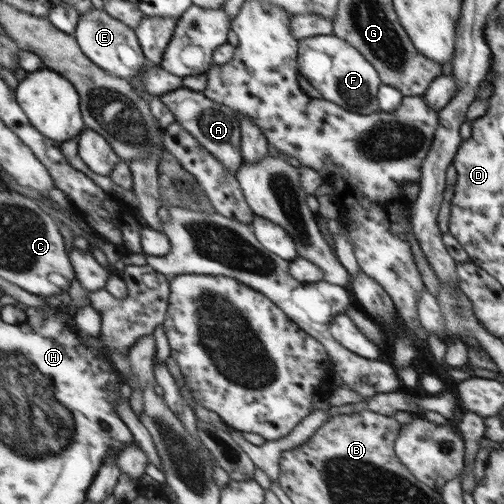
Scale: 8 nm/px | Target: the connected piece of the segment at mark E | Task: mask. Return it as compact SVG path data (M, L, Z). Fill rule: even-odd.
M92 8L87 13L80 15L80 22L78 22L77 30L73 36L77 39L82 52L94 64L105 69L110 75L131 80L139 76L139 72L147 62L142 50L140 50L141 44L138 44L134 31L125 22L118 20L117 17L110 16L110 13Z

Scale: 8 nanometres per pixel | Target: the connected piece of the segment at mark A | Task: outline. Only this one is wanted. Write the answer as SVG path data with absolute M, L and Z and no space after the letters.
M180 88L159 96L162 103L168 107L176 118L176 122L194 136L204 149L208 150L214 159L218 159L233 175L244 162L241 153L241 128L240 121L234 110L210 100L204 93Z

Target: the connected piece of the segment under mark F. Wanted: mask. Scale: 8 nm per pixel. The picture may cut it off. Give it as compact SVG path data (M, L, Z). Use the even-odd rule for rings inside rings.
M332 35L310 36L298 41L298 71L322 96L352 113L370 115L380 111L377 99L381 81L377 70L345 39Z

